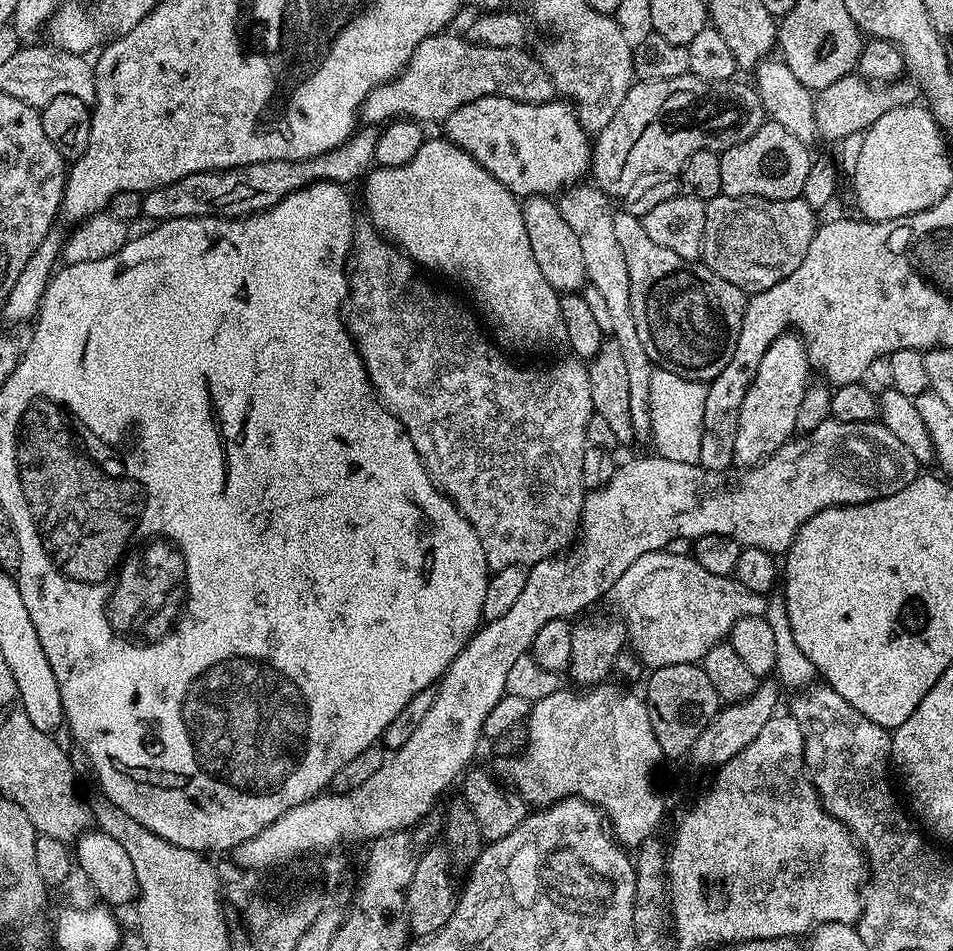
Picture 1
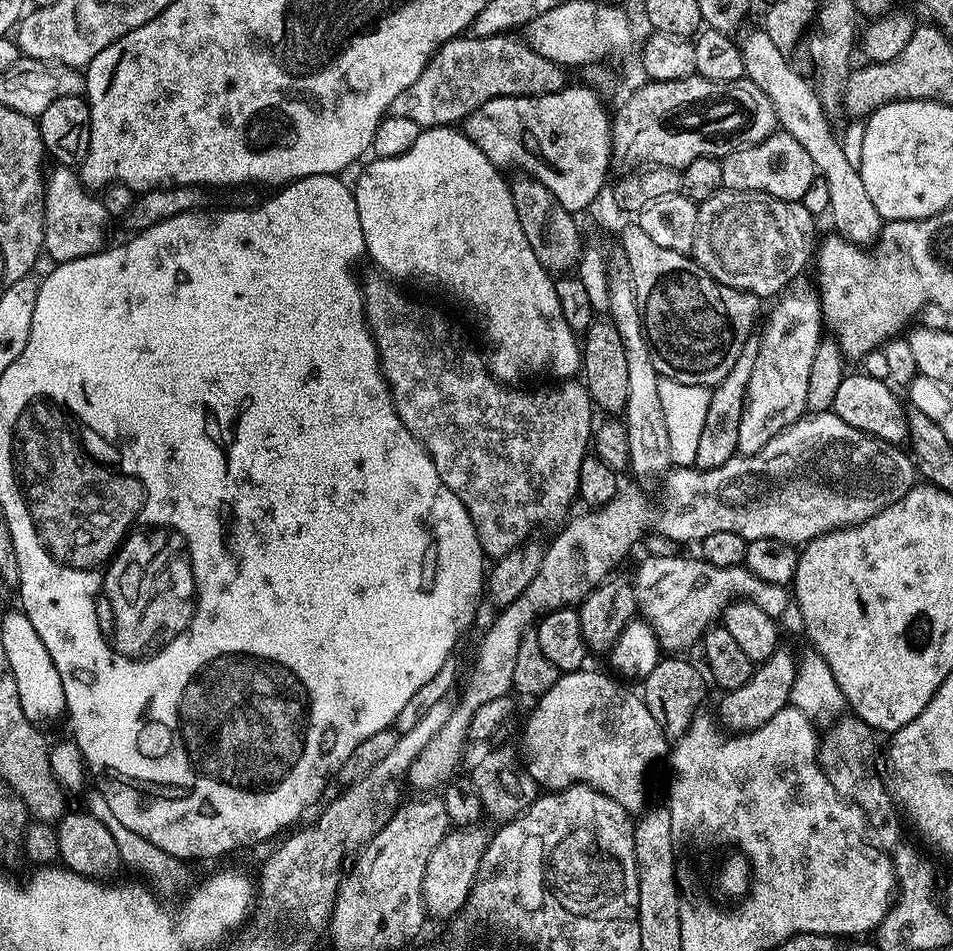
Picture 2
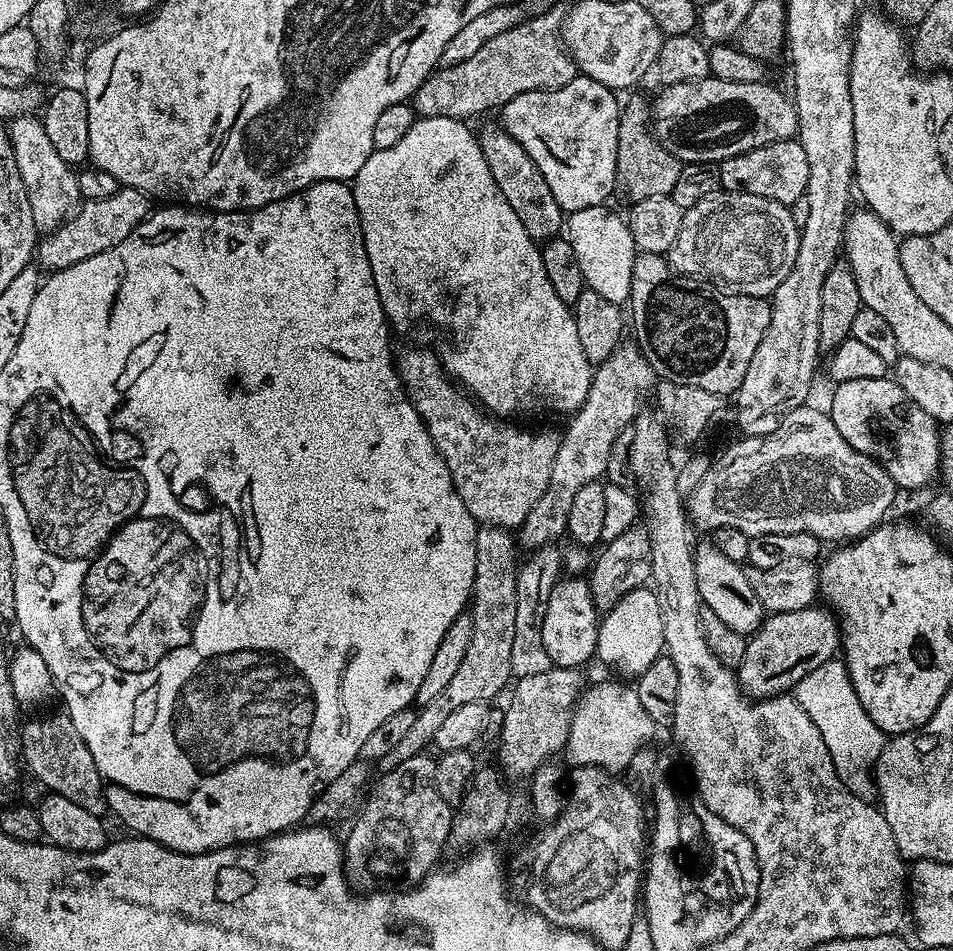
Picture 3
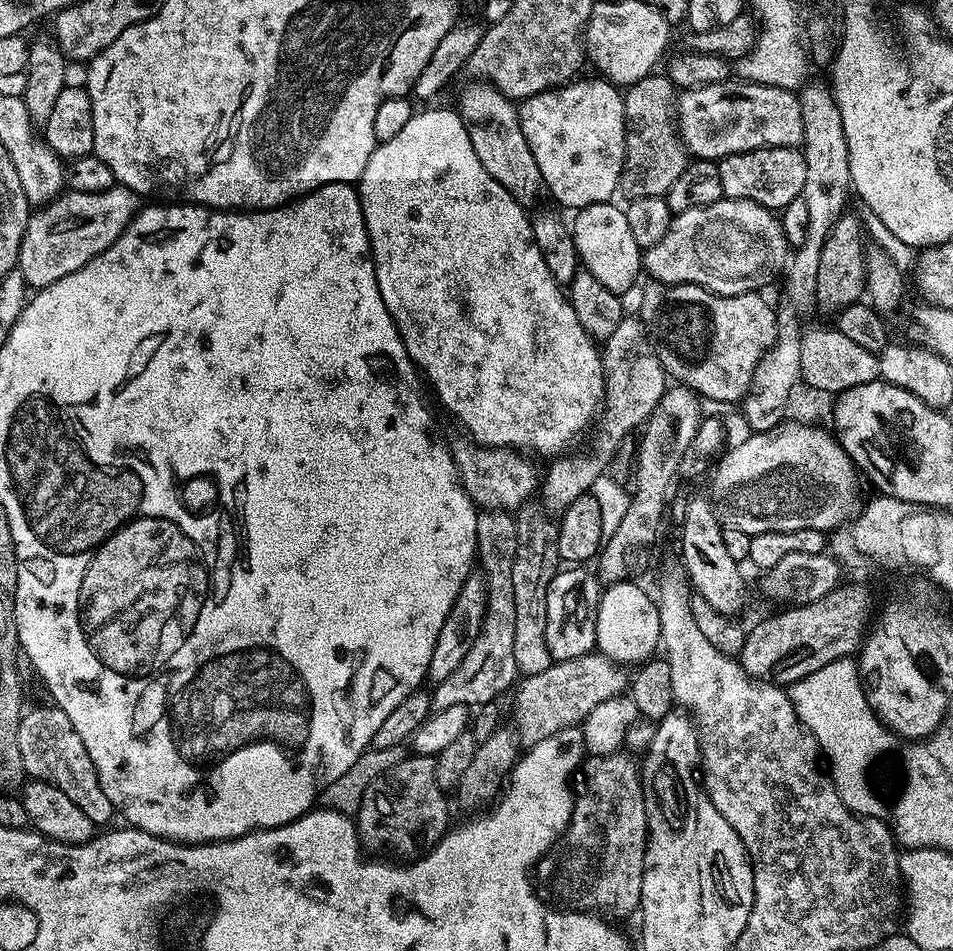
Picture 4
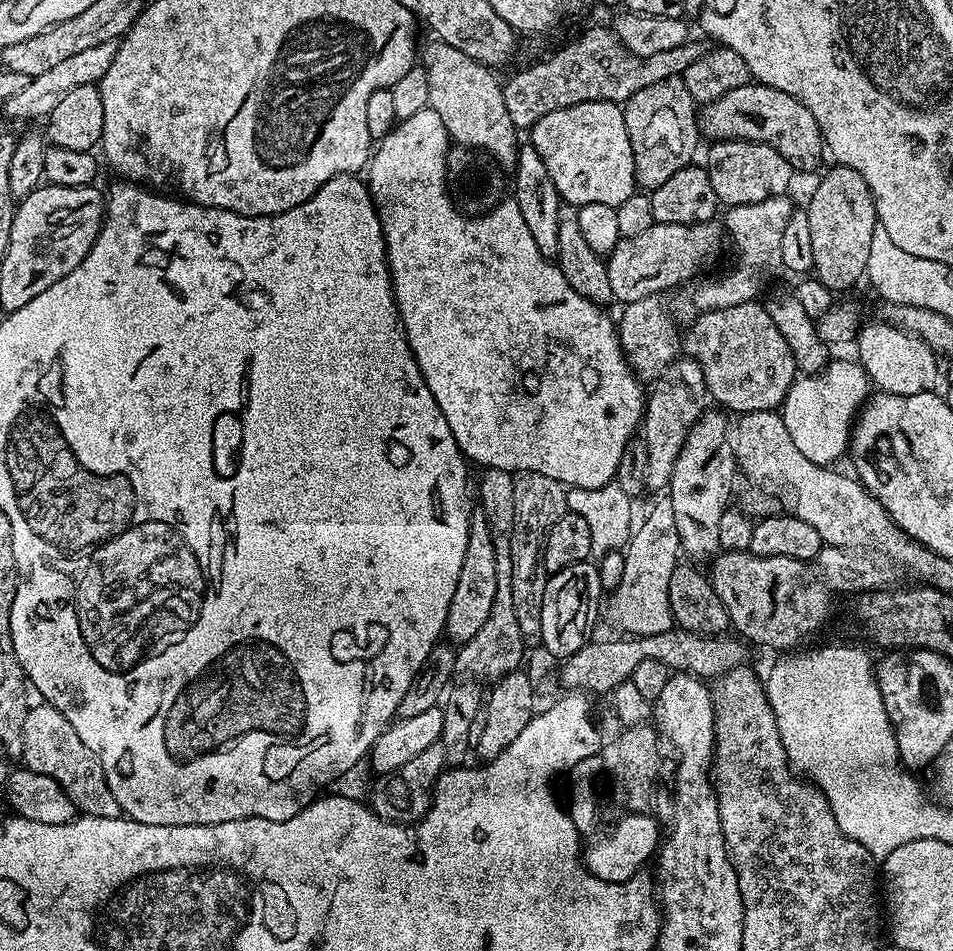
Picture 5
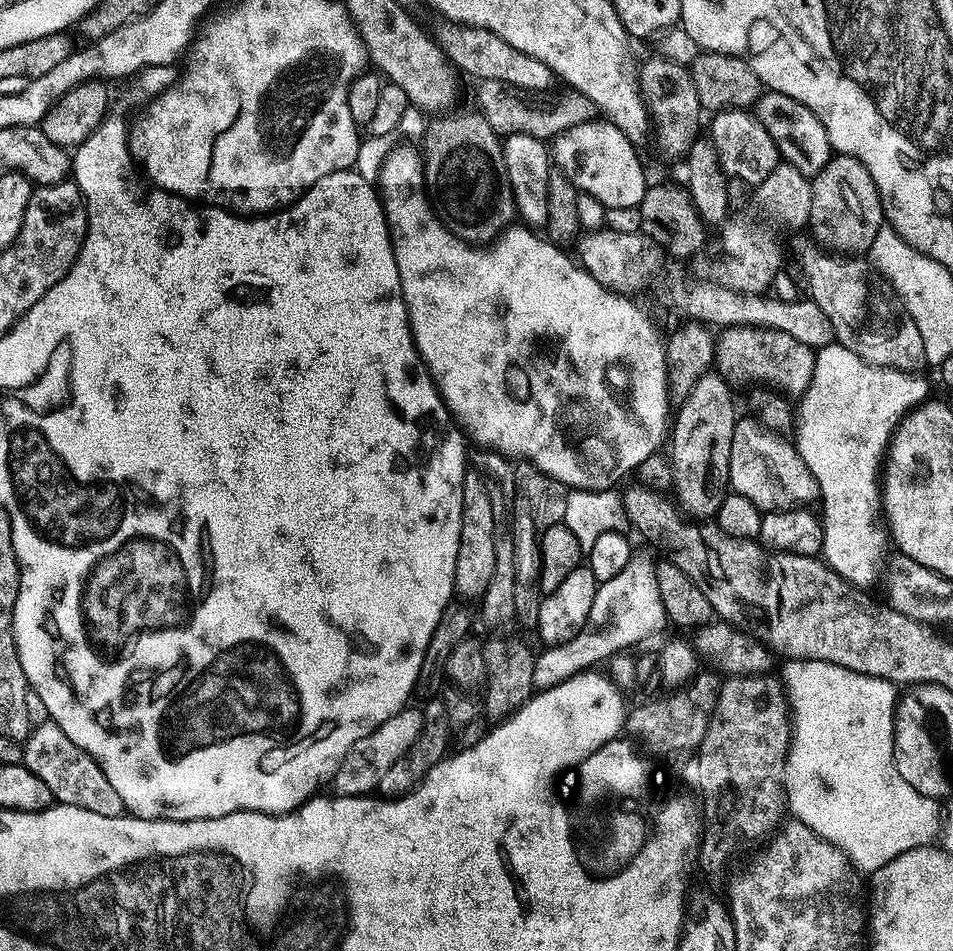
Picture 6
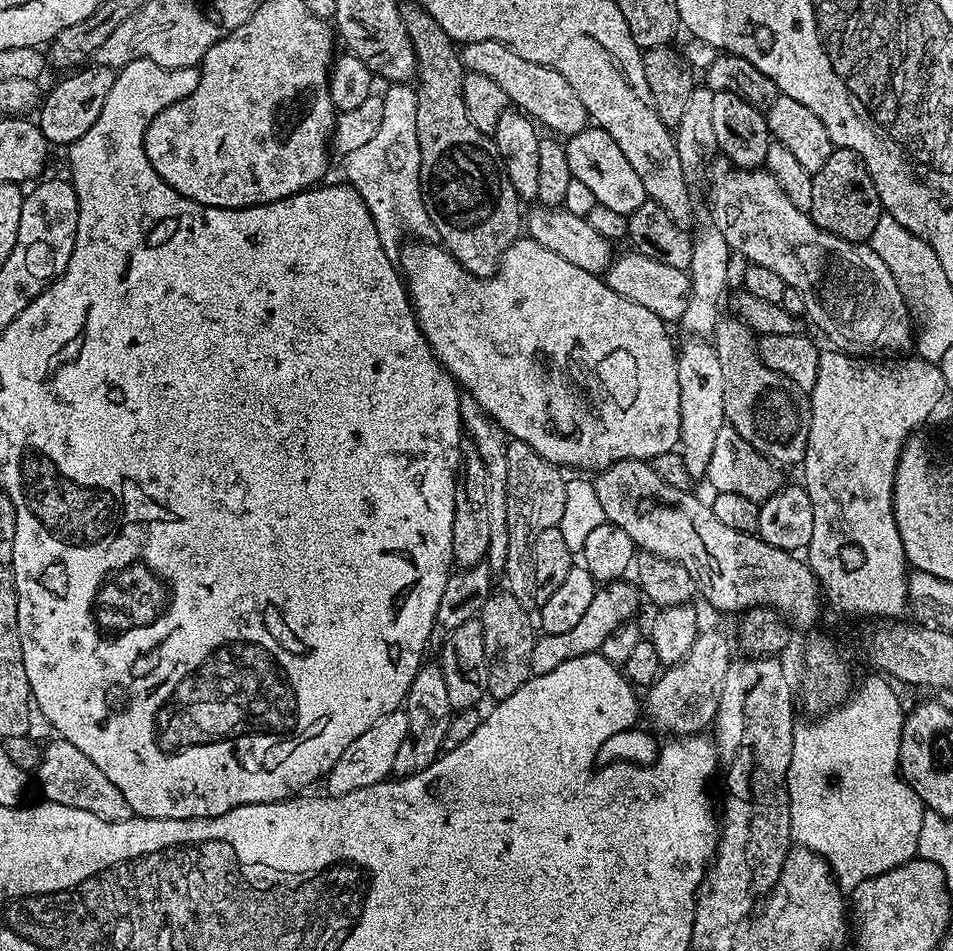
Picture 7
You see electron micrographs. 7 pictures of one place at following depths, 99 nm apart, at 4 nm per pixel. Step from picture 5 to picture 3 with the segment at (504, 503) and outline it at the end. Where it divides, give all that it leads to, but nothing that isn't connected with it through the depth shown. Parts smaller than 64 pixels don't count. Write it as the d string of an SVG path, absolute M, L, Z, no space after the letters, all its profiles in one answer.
M477 527L476 549L474 550L474 586L470 601L474 634L470 638L470 646L465 656L462 657L462 662L458 665L453 680L433 701L423 705L417 711L414 724L410 726L406 737L402 738L390 754L380 761L383 771L387 772L408 758L421 755L427 749L426 744L430 744L435 739L443 721L449 715L454 714L458 707L469 702L491 701L490 698L502 688L509 687L513 679L510 649L514 646L514 622L518 607L516 552L518 553L518 540L509 529Z

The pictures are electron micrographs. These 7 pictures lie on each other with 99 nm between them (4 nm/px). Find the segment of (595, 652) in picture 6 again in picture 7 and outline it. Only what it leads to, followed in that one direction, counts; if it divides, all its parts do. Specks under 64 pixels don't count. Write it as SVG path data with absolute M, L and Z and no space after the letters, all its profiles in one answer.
M619 580L607 583L604 587L597 589L594 598L591 599L589 609L582 614L582 619L577 626L566 634L543 633L536 639L534 651L531 655L531 670L533 675L541 676L557 669L563 662L570 658L581 657L584 653L597 652L606 638L615 635L620 627L631 621L638 604L641 604L639 589L633 583Z

